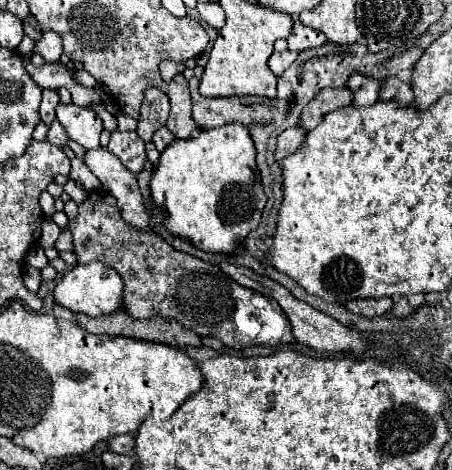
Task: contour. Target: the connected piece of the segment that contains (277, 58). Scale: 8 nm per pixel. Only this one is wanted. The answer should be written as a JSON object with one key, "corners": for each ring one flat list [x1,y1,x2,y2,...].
{"corners":[[284,50,284,52,274,52,272,56,270,56,270,60,268,60,268,66,270,66,270,70,276,74,276,76,280,76,294,60,296,60,296,52,290,52,290,50]]}

